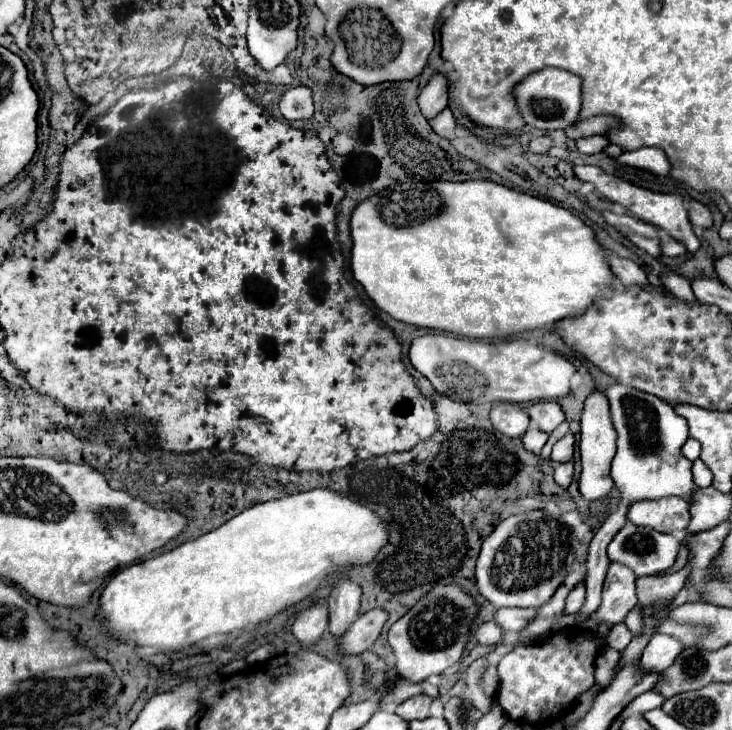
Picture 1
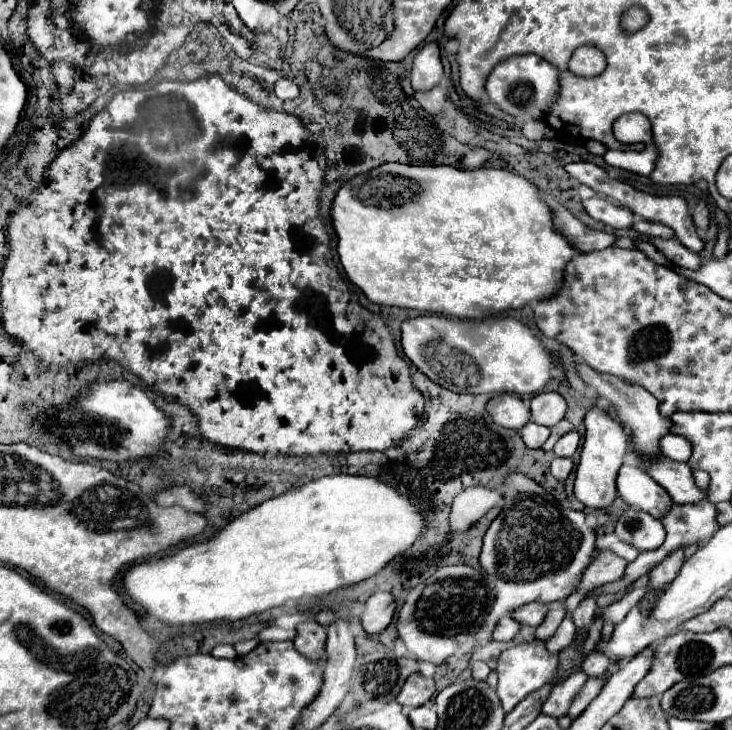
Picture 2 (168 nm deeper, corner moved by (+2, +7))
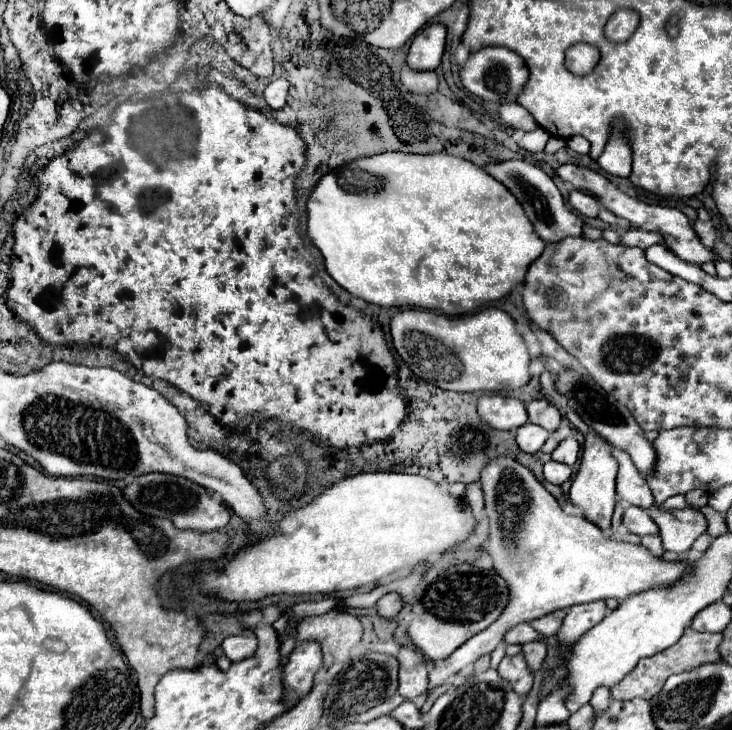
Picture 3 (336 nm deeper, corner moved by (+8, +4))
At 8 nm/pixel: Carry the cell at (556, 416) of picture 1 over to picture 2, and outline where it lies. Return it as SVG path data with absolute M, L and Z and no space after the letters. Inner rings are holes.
M538 393L532 397L532 421L554 427L566 413L566 401L558 393Z

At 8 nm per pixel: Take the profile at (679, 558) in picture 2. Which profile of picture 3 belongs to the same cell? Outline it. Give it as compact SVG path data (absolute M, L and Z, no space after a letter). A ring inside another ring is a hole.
M654 506L650 516L660 528L662 548L668 552L676 552L676 554L690 550L692 542L700 534L704 534L708 526L708 520L700 510L660 512L658 506Z

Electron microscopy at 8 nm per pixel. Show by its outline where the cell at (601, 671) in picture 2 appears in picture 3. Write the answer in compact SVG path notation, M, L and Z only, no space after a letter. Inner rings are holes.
M598 688L598 690L594 692L590 704L592 704L594 710L600 708L600 712L604 712L604 710L608 708L608 704L610 704L610 688Z

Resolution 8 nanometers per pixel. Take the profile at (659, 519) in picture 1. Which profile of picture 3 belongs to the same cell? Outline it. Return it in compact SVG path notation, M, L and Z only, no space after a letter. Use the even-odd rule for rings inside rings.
M614 448L614 458L620 464L618 476L616 476L616 494L618 494L618 498L626 500L632 506L650 510L656 502L654 502L654 496L652 496L644 476L636 470L636 466L632 464L632 460L628 458L626 452Z

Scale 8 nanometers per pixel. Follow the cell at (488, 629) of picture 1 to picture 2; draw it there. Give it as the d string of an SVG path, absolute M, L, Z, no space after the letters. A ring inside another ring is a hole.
M502 617L502 621L498 623L498 627L494 629L494 639L496 641L512 641L516 637L516 633L520 631L520 623L512 617Z

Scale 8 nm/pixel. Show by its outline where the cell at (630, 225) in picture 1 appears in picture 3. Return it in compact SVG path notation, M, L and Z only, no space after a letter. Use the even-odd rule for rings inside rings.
M572 190L570 192L568 202L572 204L572 208L576 208L582 216L588 216L588 218L596 218L598 212L600 212L598 200L594 196L584 194L584 192L578 192L578 190Z

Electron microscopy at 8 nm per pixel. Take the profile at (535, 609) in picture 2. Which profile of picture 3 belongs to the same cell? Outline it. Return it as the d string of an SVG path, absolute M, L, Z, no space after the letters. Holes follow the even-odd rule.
M556 610L556 612L550 612L548 616L542 616L540 620L532 620L532 628L536 628L536 632L540 632L540 636L550 636L550 634L556 634L562 626L562 620L564 620L564 610Z

